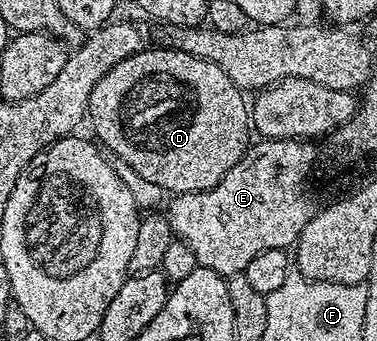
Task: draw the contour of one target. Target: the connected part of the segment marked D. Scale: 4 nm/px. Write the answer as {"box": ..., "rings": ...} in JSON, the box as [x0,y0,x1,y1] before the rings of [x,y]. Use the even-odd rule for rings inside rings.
{"box":[88,46,252,194],"rings":[[[146,46],[132,54],[132,58],[116,62],[92,90],[88,124],[98,135],[97,143],[111,157],[132,166],[137,174],[156,183],[166,194],[203,192],[216,186],[240,162],[252,143],[250,109],[242,89],[234,85],[216,62],[196,58],[179,48]]]}

